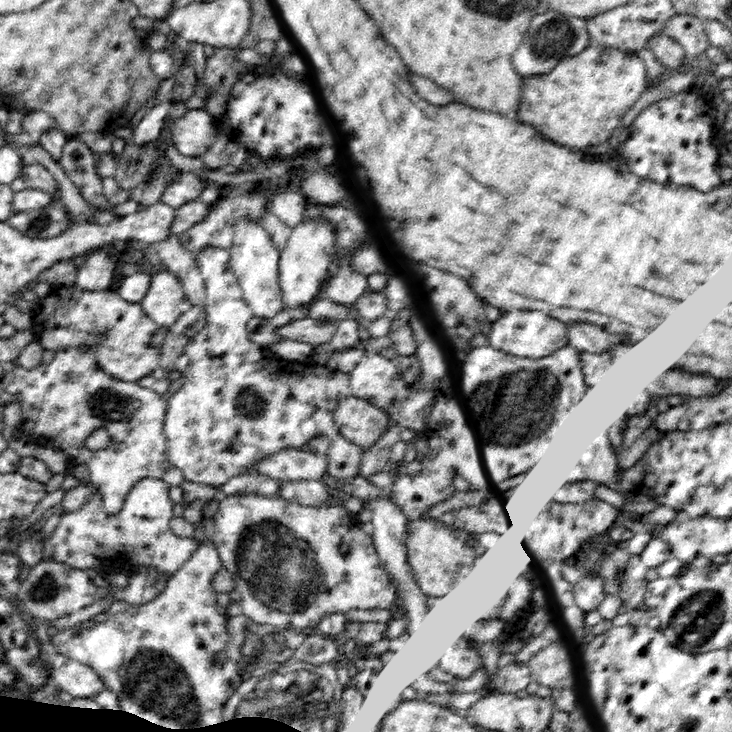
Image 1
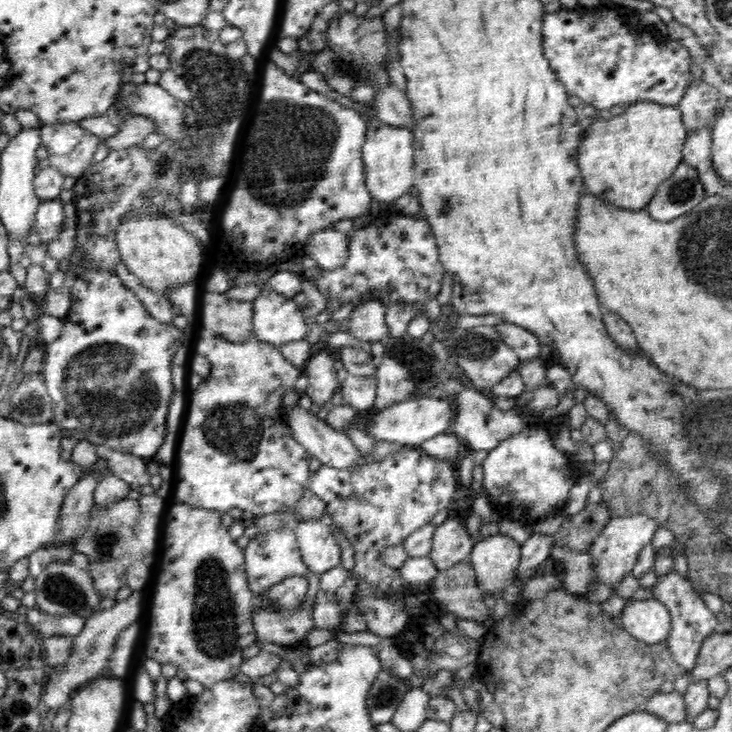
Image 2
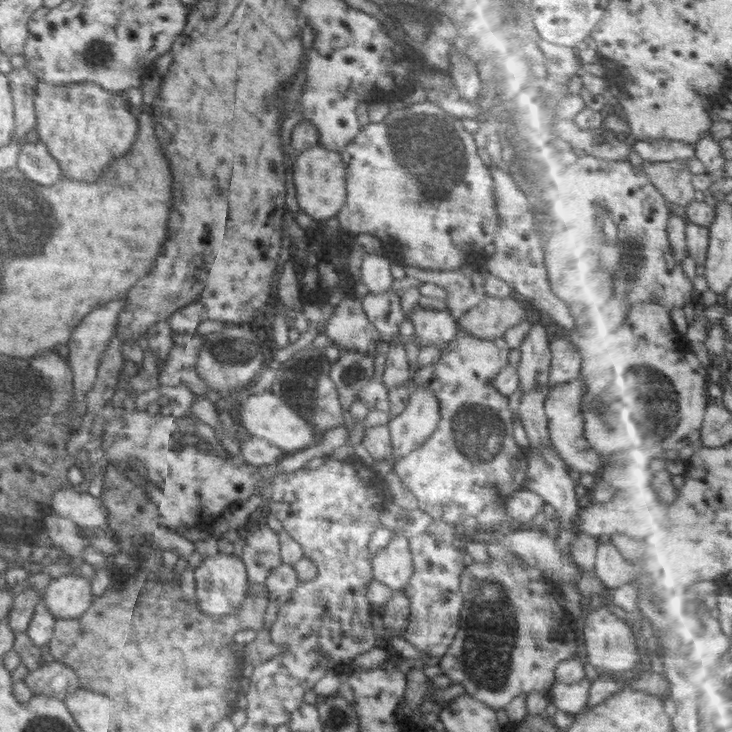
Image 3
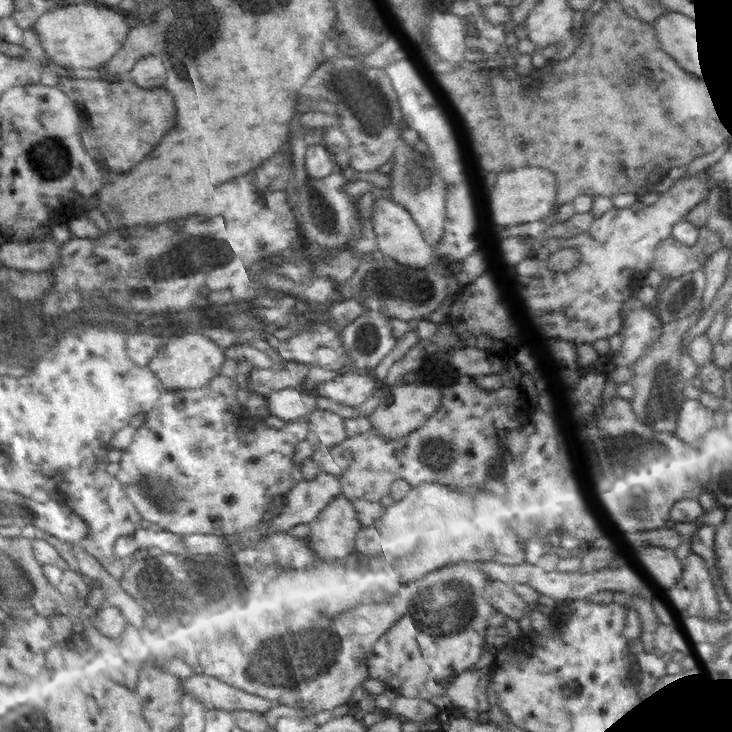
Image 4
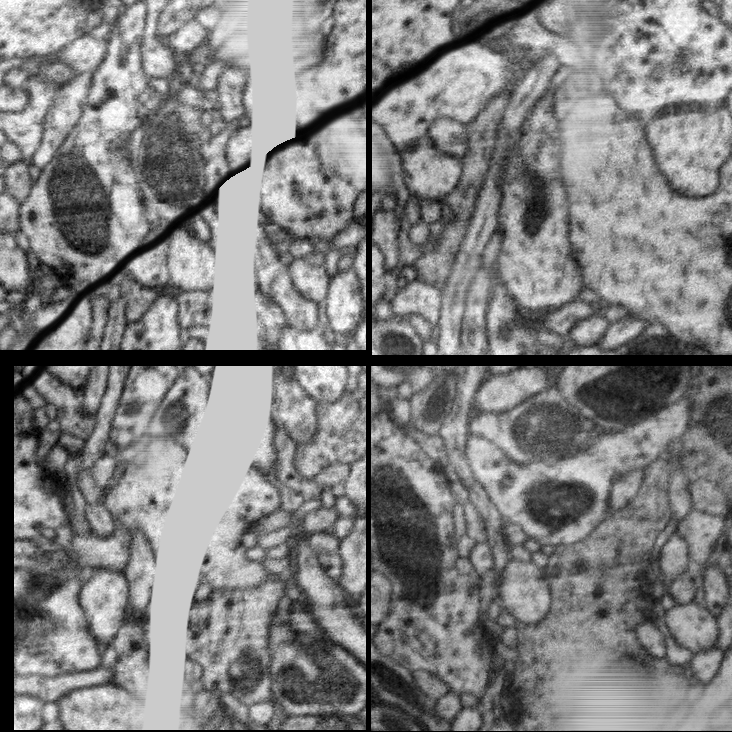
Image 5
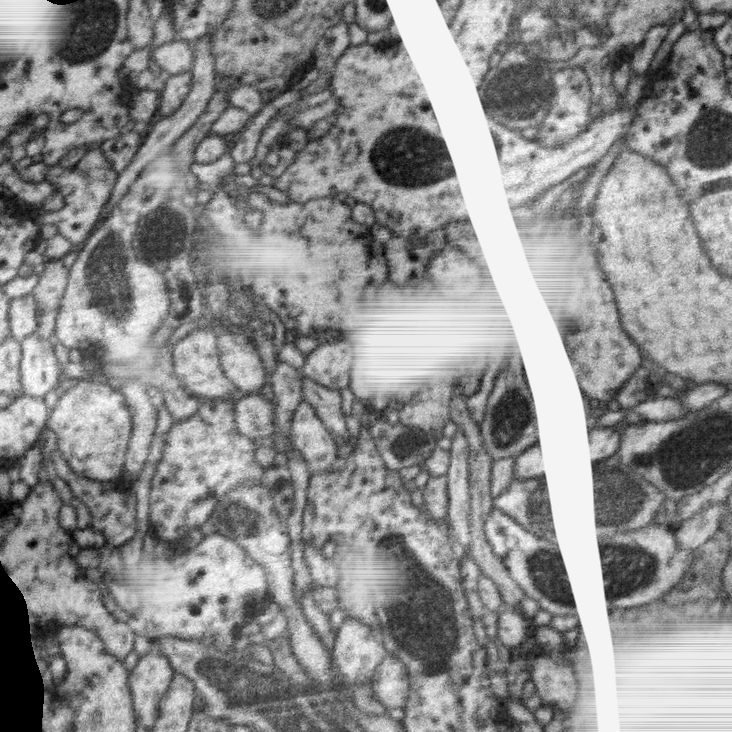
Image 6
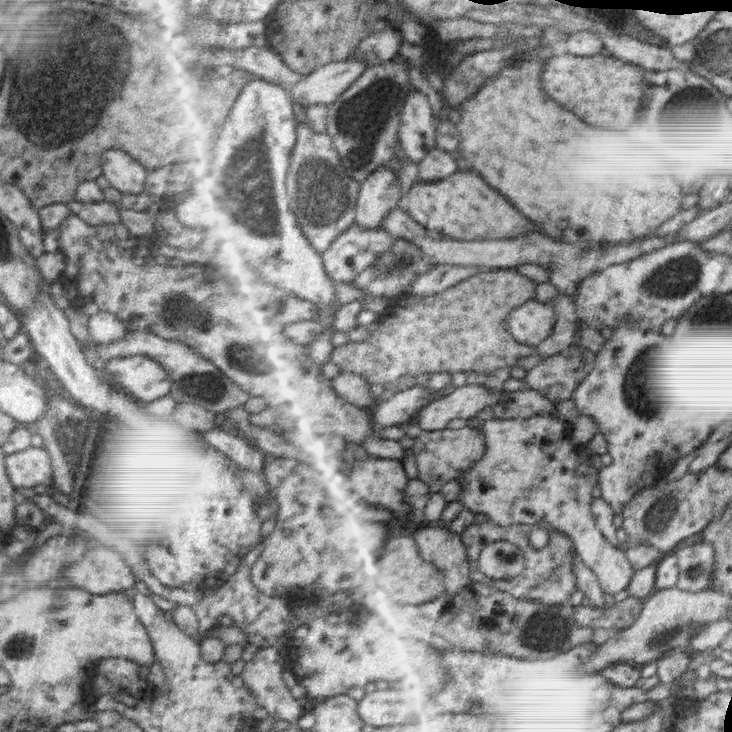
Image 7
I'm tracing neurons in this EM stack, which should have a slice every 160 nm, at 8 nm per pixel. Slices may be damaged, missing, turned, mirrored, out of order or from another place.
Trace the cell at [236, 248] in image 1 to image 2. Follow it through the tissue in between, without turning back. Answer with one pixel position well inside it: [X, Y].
[334, 449]

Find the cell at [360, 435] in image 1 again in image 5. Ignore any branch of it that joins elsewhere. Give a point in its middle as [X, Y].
[193, 266]

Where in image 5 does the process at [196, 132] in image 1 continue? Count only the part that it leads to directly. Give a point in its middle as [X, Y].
[525, 592]

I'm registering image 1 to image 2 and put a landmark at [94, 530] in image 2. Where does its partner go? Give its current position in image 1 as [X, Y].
[129, 559]

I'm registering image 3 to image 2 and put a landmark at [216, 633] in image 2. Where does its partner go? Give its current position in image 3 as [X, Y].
[488, 646]

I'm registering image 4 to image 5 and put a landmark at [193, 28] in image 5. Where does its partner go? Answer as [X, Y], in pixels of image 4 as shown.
[66, 585]

